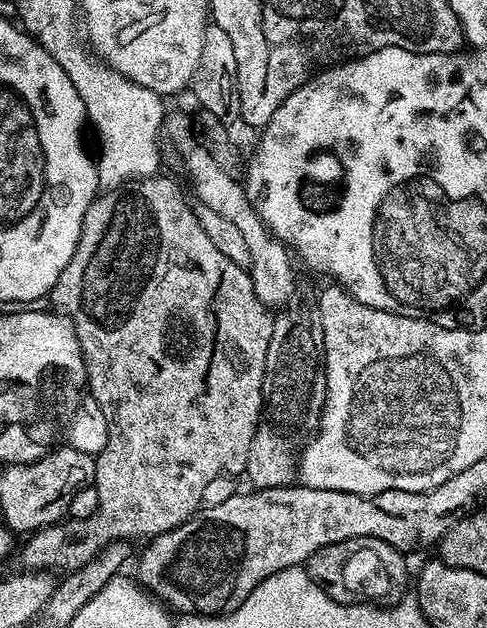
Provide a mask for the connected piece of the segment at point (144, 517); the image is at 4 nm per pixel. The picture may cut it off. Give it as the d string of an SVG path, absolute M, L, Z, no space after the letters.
M163 177L136 178L120 186L114 195L115 203L111 206L111 215L108 218L107 202L103 196L97 196L93 204L89 204L89 212L85 212L85 220L81 224L81 240L77 244L77 252L73 252L73 260L65 264L65 272L57 276L57 284L50 292L50 301L55 301L54 309L64 314L77 332L83 363L87 369L86 389L105 414L108 443L95 458L97 512L93 512L93 516L88 518L64 520L34 531L24 541L28 542L19 554L27 570L75 571L89 564L102 549L114 542L127 542L131 538L156 538L193 517L196 510L203 506L205 487L217 476L239 476L246 471L249 444L253 444L255 430L259 427L259 415L263 412L265 356L269 352L269 336L273 336L275 319L272 311L263 306L261 300L257 300L250 273L244 267L233 264L233 260L229 260L229 256L225 256L217 248L217 244L209 240L205 228L201 228L197 220L192 203L183 199L183 194L173 179Z

